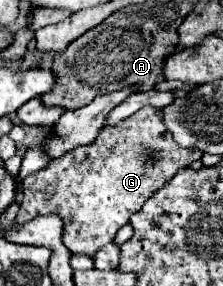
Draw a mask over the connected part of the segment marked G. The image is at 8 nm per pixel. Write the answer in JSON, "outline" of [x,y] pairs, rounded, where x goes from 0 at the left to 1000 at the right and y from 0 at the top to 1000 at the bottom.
{"outline":[[[650,371],[614,385],[596,406],[525,427],[525,441],[471,441],[417,503],[381,517],[336,517],[309,538],[220,566],[211,587],[175,594],[94,629],[94,734],[76,748],[76,776],[112,783],[175,748],[256,748],[283,783],[283,846],[336,888],[417,895],[453,860],[507,846],[525,804],[578,776],[578,755],[632,734],[659,692],[695,678],[740,636],[758,636],[812,587],[839,587],[857,566],[910,545],[901,524],[874,517],[812,517],[767,462],[740,448],[722,385],[686,371]]]}

